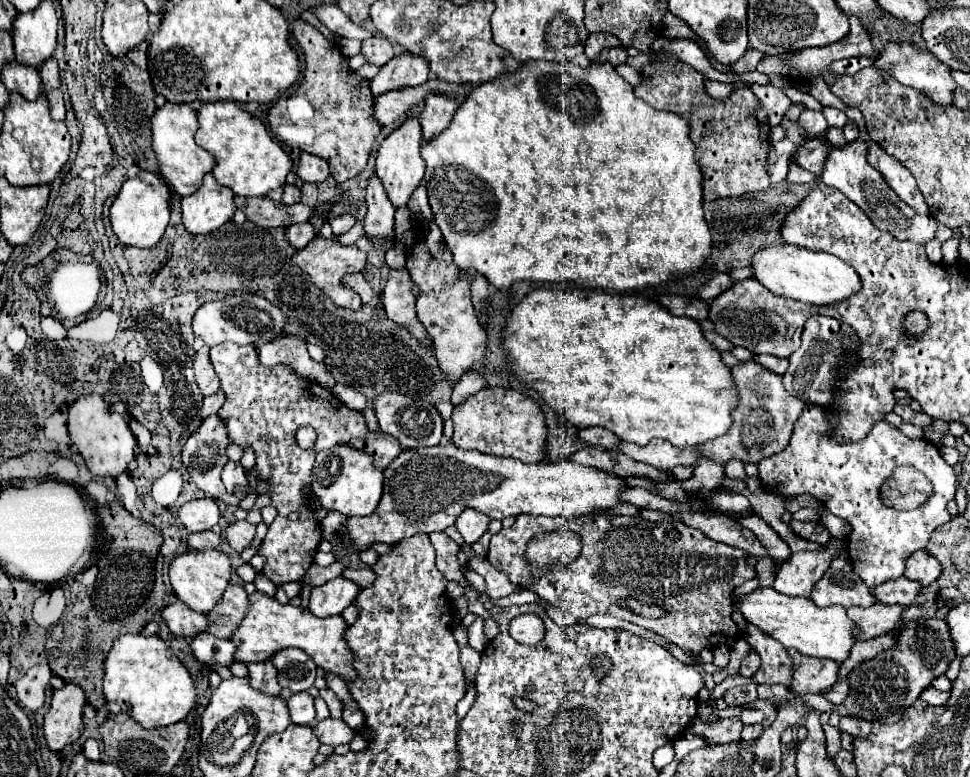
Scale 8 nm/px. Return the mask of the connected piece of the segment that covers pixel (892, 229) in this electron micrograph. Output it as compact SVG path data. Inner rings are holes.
M863 139L851 141L841 149L829 143L829 153L827 153L827 159L825 159L825 179L823 179L823 183L839 189L851 201L855 201L879 231L887 231L887 233L891 233L891 235L895 235L897 239L903 239L903 241L909 239L913 243L925 245L929 239L935 237L937 221L931 215L913 213L913 209L909 209L909 205L903 203L897 197L897 193L887 185L883 175L867 163L867 149L869 149L869 143L863 141Z

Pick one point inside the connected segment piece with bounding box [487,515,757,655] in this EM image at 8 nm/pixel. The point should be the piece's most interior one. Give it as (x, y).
(694, 577)

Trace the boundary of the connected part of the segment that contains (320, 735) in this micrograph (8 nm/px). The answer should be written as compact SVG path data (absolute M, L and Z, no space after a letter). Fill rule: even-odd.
M333 717L317 721L311 729L313 729L313 735L321 743L327 743L333 747L337 747L341 743L349 743L353 739L353 729L347 727L341 719L333 719Z

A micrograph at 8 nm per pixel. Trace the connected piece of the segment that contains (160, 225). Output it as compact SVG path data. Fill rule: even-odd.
M139 171L135 179L127 179L115 197L109 219L111 219L111 229L117 235L117 239L123 245L139 247L139 249L149 249L157 245L157 241L163 237L165 227L169 223L169 207L171 207L171 193L165 181L157 177L151 171Z

